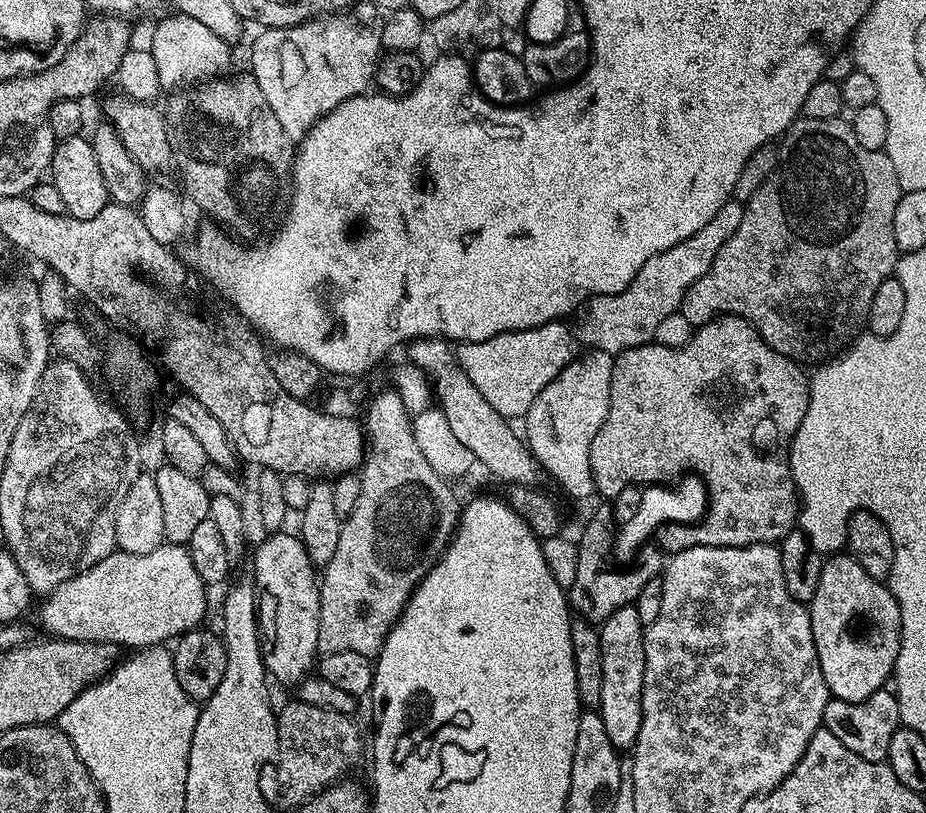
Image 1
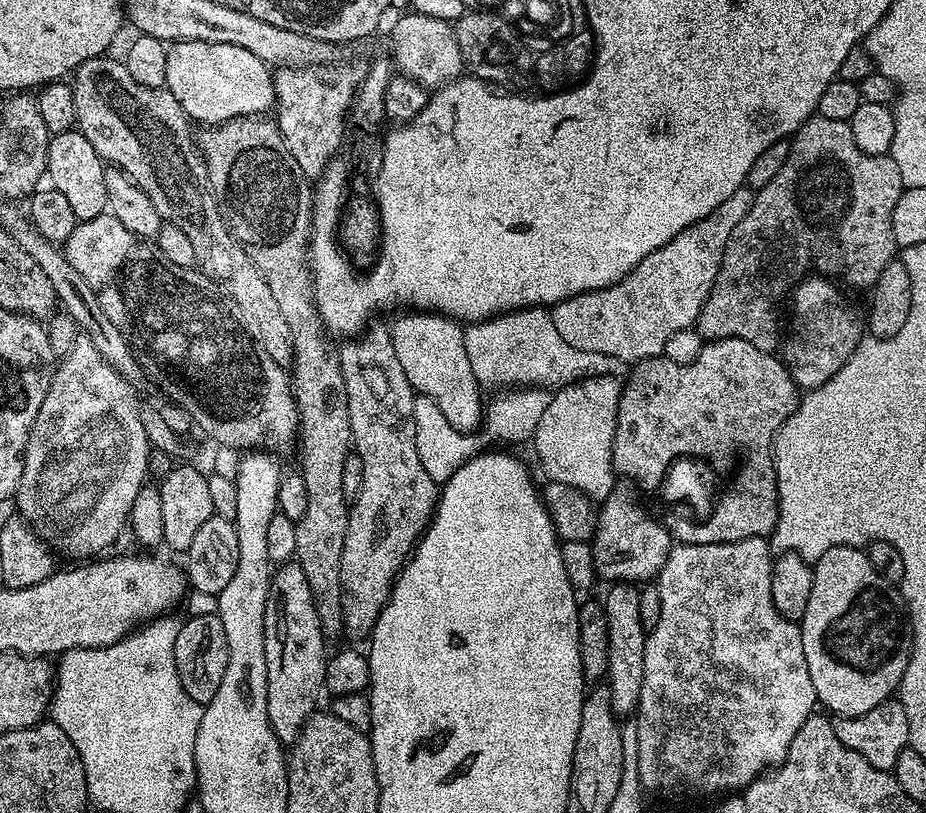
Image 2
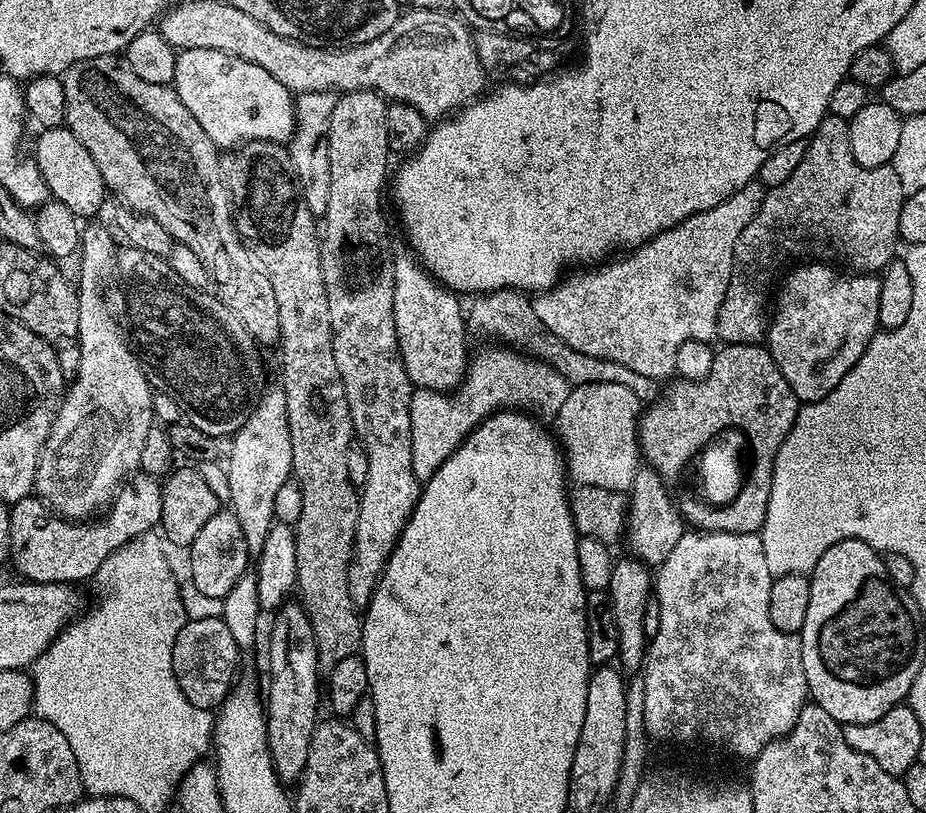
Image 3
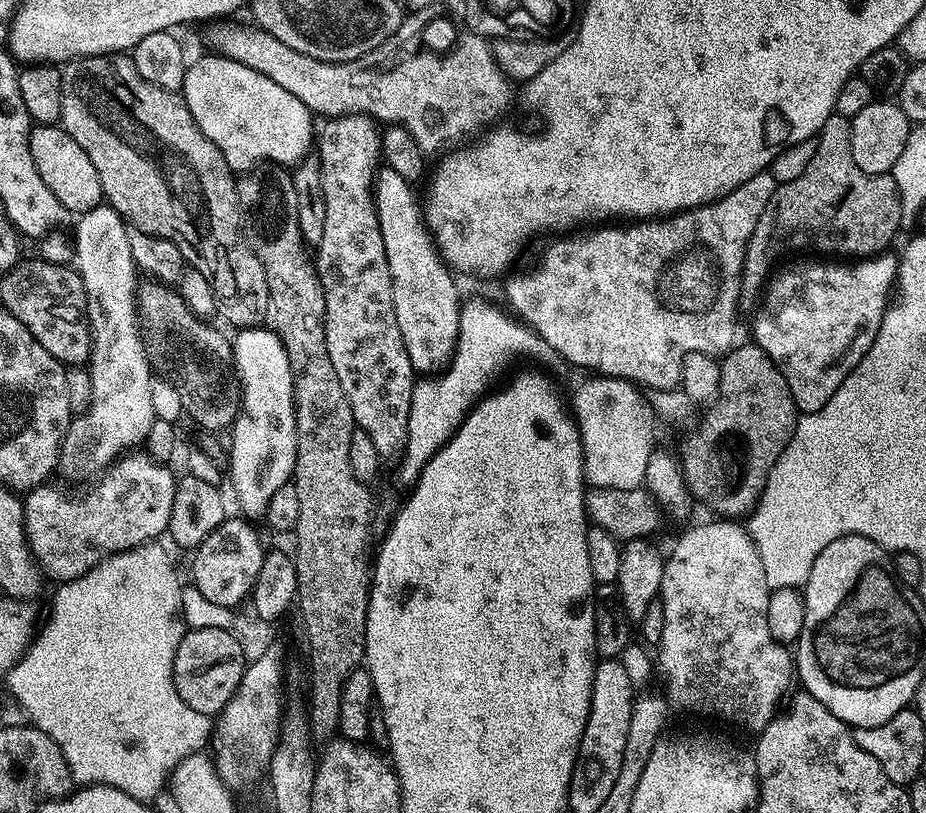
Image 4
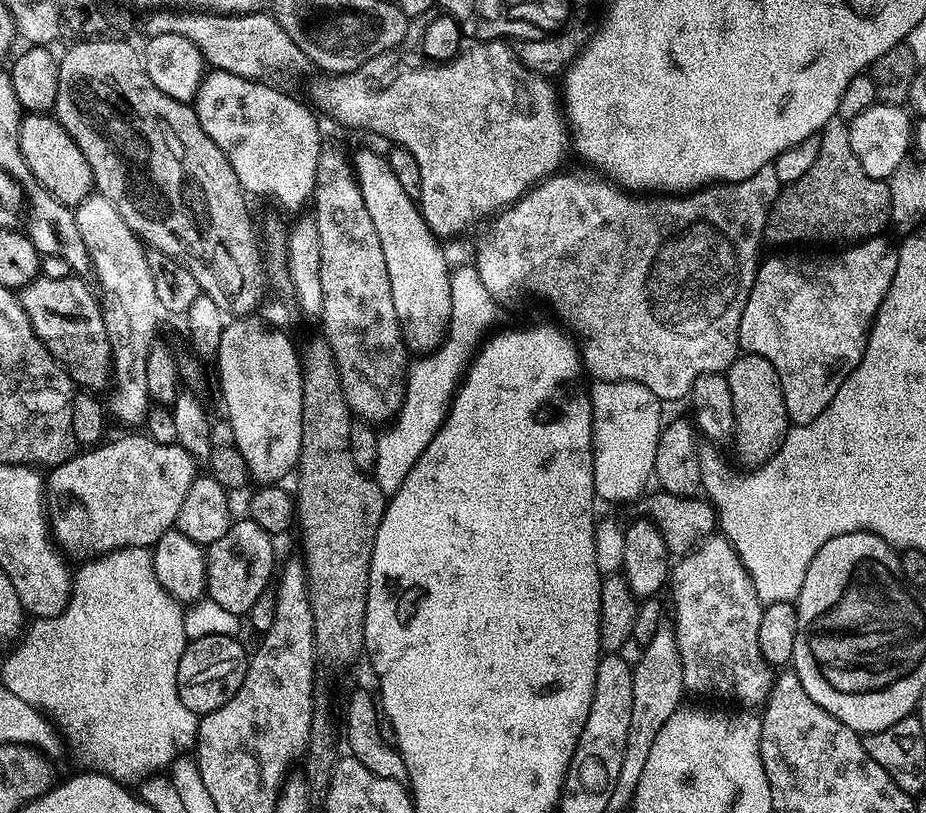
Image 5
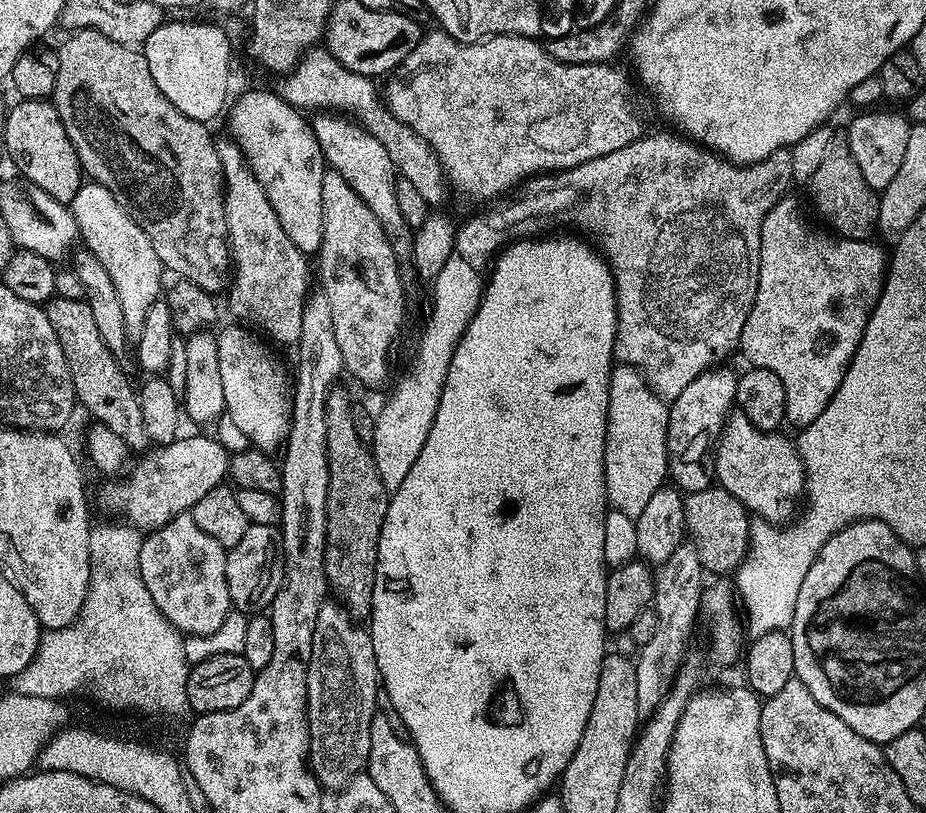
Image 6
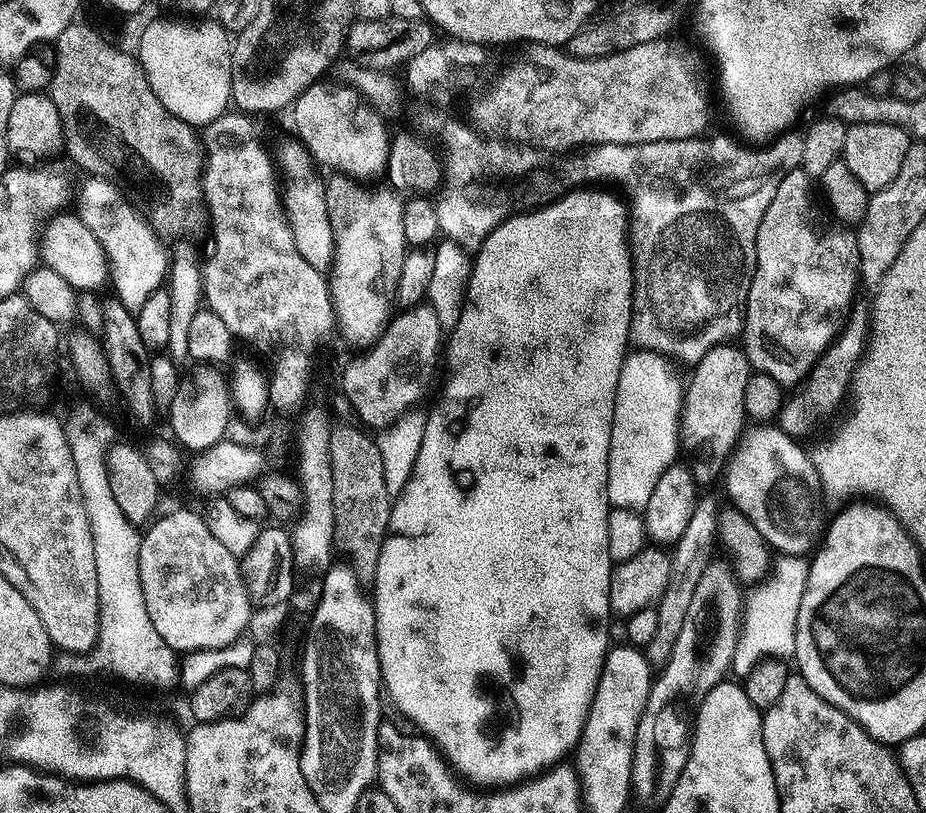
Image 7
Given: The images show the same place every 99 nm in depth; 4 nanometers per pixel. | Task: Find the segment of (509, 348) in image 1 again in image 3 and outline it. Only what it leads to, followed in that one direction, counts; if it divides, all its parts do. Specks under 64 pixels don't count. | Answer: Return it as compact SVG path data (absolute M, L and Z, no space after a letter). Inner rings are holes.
M505 290L502 292L490 292L480 297L470 308L469 327L475 331L481 330L486 336L493 336L496 342L504 346L511 346L516 350L523 350L527 355L544 361L562 378L568 380L569 385L593 384L594 382L614 382L618 386L626 386L626 390L634 390L634 394L642 402L656 400L662 394L659 381L650 378L646 374L637 374L630 370L630 366L622 366L622 362L610 362L606 358L594 358L592 354L582 354L580 350L574 350L566 346L554 334L544 331L544 326L538 314L534 314L532 300L523 292Z

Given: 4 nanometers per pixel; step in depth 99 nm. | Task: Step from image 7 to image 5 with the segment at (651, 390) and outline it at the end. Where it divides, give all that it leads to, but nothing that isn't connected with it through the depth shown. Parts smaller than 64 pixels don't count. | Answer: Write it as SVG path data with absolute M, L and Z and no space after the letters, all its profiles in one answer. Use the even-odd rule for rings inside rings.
M596 380L591 385L590 391L592 393L592 461L594 462L594 486L597 497L601 501L609 500L612 504L628 504L631 500L638 499L640 495L642 495L641 497L645 495L644 487L647 486L648 480L650 484L656 471L656 451L658 450L658 438L662 427L662 419L660 420L662 401L650 390L646 390L646 386L642 386L633 380Z

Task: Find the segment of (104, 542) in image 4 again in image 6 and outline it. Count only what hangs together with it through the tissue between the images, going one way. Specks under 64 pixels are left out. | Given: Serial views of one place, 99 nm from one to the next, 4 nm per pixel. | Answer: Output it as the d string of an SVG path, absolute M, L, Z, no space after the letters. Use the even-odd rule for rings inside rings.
M181 435L172 444L153 447L145 451L136 465L133 463L132 477L121 484L112 484L105 490L104 496L108 504L116 512L121 512L123 519L133 528L141 530L155 530L170 523L174 517L187 513L198 502L198 498L210 494L218 485L225 483L228 474L228 458L230 453L211 435L185 436Z

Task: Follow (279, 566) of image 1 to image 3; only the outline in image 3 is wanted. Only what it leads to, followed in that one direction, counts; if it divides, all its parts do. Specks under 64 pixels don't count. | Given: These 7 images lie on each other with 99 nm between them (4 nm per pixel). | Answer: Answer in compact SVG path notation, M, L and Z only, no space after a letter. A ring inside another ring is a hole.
M285 602L274 612L274 619L272 621L272 632L268 636L266 643L266 649L268 649L268 692L266 688L266 715L268 717L268 745L270 746L270 754L272 755L272 761L274 762L274 770L276 771L276 777L279 778L280 783L285 786L292 786L299 781L301 774L304 772L306 766L306 758L310 754L310 742L312 741L312 735L316 729L318 723L318 715L316 711L319 710L320 704L322 708L322 669L320 667L320 659L318 658L318 646L314 642L314 630L310 626L310 618L304 605L300 602Z

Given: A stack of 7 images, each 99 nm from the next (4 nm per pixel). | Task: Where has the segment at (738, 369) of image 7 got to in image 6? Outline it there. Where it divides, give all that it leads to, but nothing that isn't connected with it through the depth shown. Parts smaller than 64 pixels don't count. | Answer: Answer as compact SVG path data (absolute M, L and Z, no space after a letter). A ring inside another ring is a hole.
M717 366L694 378L694 382L668 404L668 476L681 493L706 490L710 486L710 472L704 469L704 455L713 451L724 417L736 404L737 379L737 373L732 373L728 366Z

